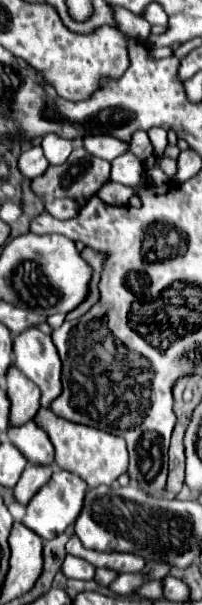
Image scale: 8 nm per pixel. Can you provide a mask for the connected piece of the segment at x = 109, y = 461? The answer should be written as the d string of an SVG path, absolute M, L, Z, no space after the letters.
M39 409L39 413L35 415L35 421L39 421L39 425L43 425L43 429L47 431L47 435L55 447L55 465L79 475L83 481L87 481L87 485L91 489L95 489L99 485L111 487L119 479L119 475L127 473L129 455L127 455L123 437L99 431L95 427L71 423L67 419L57 417L49 409Z

